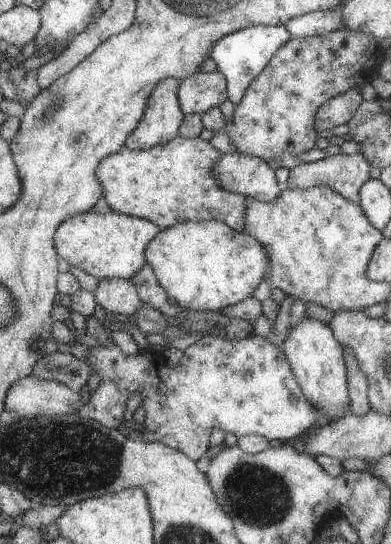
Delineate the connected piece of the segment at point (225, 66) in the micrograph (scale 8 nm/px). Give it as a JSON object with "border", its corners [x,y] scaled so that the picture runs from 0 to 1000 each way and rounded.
{"border":[[[652,46],[611,59],[586,61],[565,70],[542,90],[537,107],[552,118],[552,129],[578,145],[578,180],[598,195],[619,184],[637,154],[670,132],[714,88],[744,74],[742,59],[724,46]]]}

